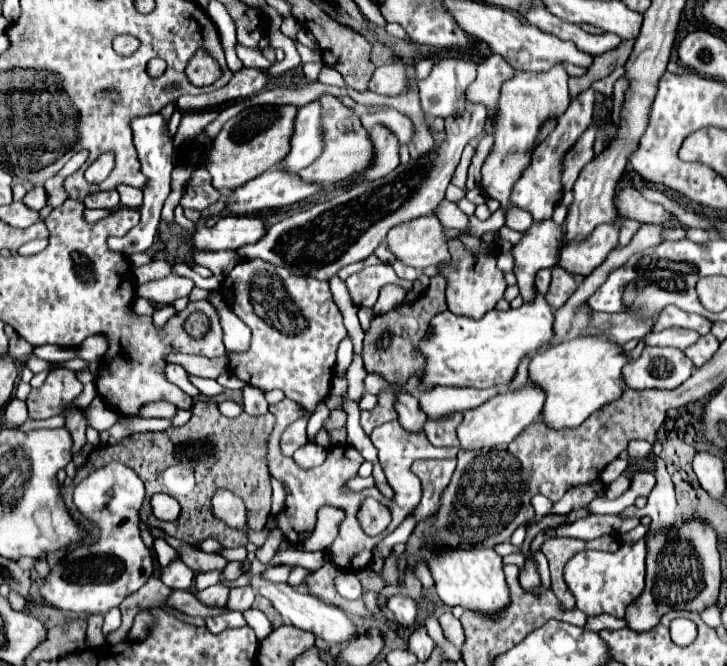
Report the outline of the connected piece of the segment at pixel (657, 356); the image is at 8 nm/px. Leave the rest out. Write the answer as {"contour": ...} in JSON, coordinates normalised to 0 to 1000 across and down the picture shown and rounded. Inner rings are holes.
{"contour":[[[887,520],[879,541],[860,547],[860,577],[868,586],[931,583],[953,562],[953,544],[931,523]]]}

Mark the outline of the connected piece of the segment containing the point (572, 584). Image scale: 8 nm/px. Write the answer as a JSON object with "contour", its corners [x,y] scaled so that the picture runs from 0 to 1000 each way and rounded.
{"contour":[[[887,808],[857,817],[849,829],[802,826],[791,832],[777,850],[777,874],[794,898],[794,913],[807,925],[840,922],[846,928],[860,925],[860,913],[884,889],[887,880]]]}

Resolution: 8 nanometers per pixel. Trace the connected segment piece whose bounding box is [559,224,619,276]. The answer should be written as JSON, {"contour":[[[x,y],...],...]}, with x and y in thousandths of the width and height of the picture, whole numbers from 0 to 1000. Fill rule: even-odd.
{"contour":[[[827,336],[816,351],[794,366],[777,366],[769,384],[769,399],[783,411],[807,414],[818,399],[824,399],[832,384],[849,372],[849,336]]]}

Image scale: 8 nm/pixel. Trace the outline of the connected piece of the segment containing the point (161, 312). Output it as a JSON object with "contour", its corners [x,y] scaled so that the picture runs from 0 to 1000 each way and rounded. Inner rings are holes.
{"contour":[[[221,459],[221,462],[216,462],[216,468],[213,468],[213,480],[216,483],[210,483],[213,492],[224,492],[235,474],[241,474],[241,462],[238,459]]]}

